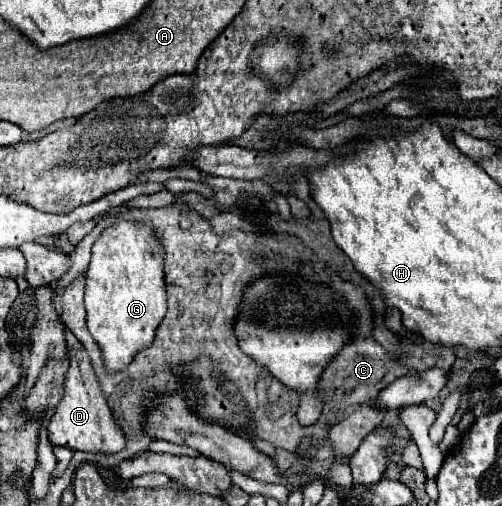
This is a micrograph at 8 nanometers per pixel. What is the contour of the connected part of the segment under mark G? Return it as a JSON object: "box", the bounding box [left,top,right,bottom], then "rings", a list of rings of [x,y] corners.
{"box":[85,221,167,373],"rings":[[[117,221],[105,229],[93,245],[85,283],[89,333],[101,349],[105,371],[119,373],[131,365],[137,353],[151,347],[157,327],[165,317],[167,297],[163,283],[163,255],[151,233],[151,225]]]}

